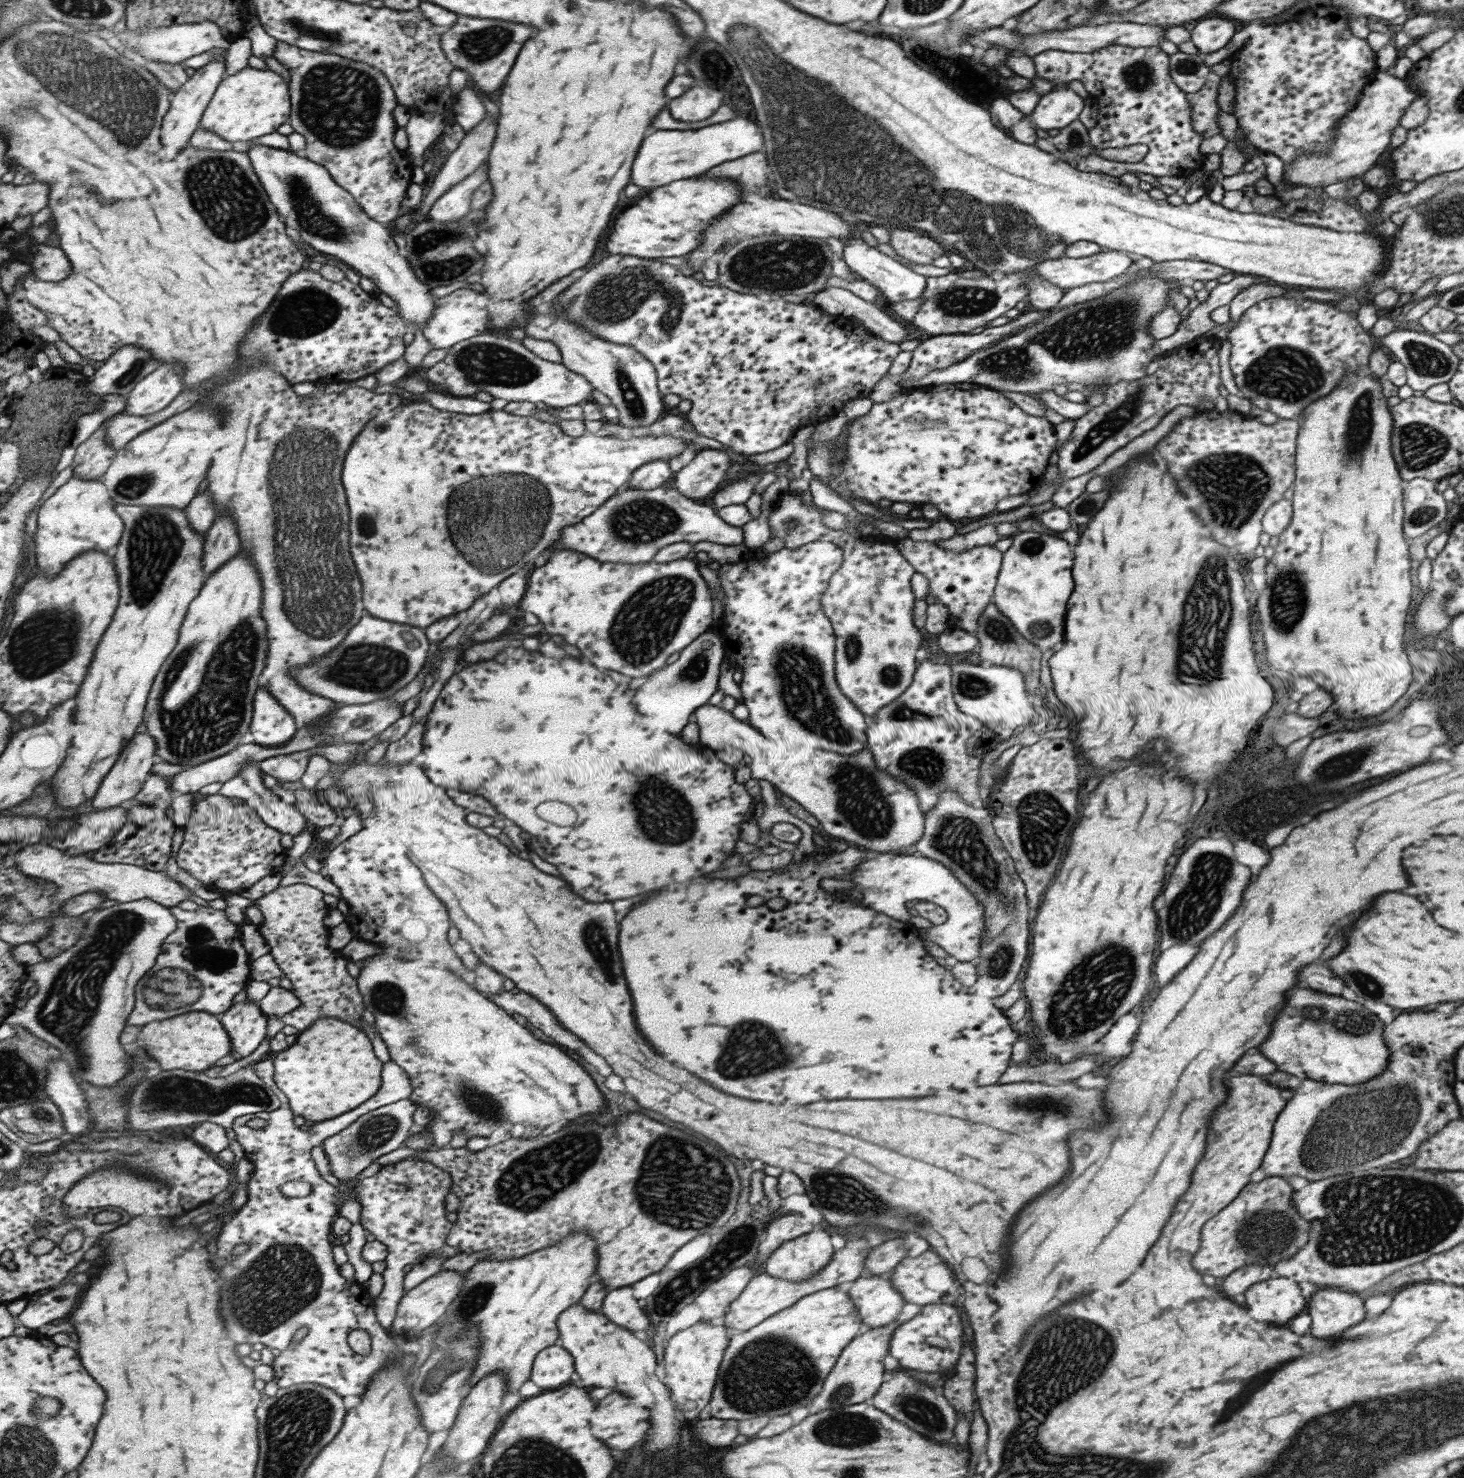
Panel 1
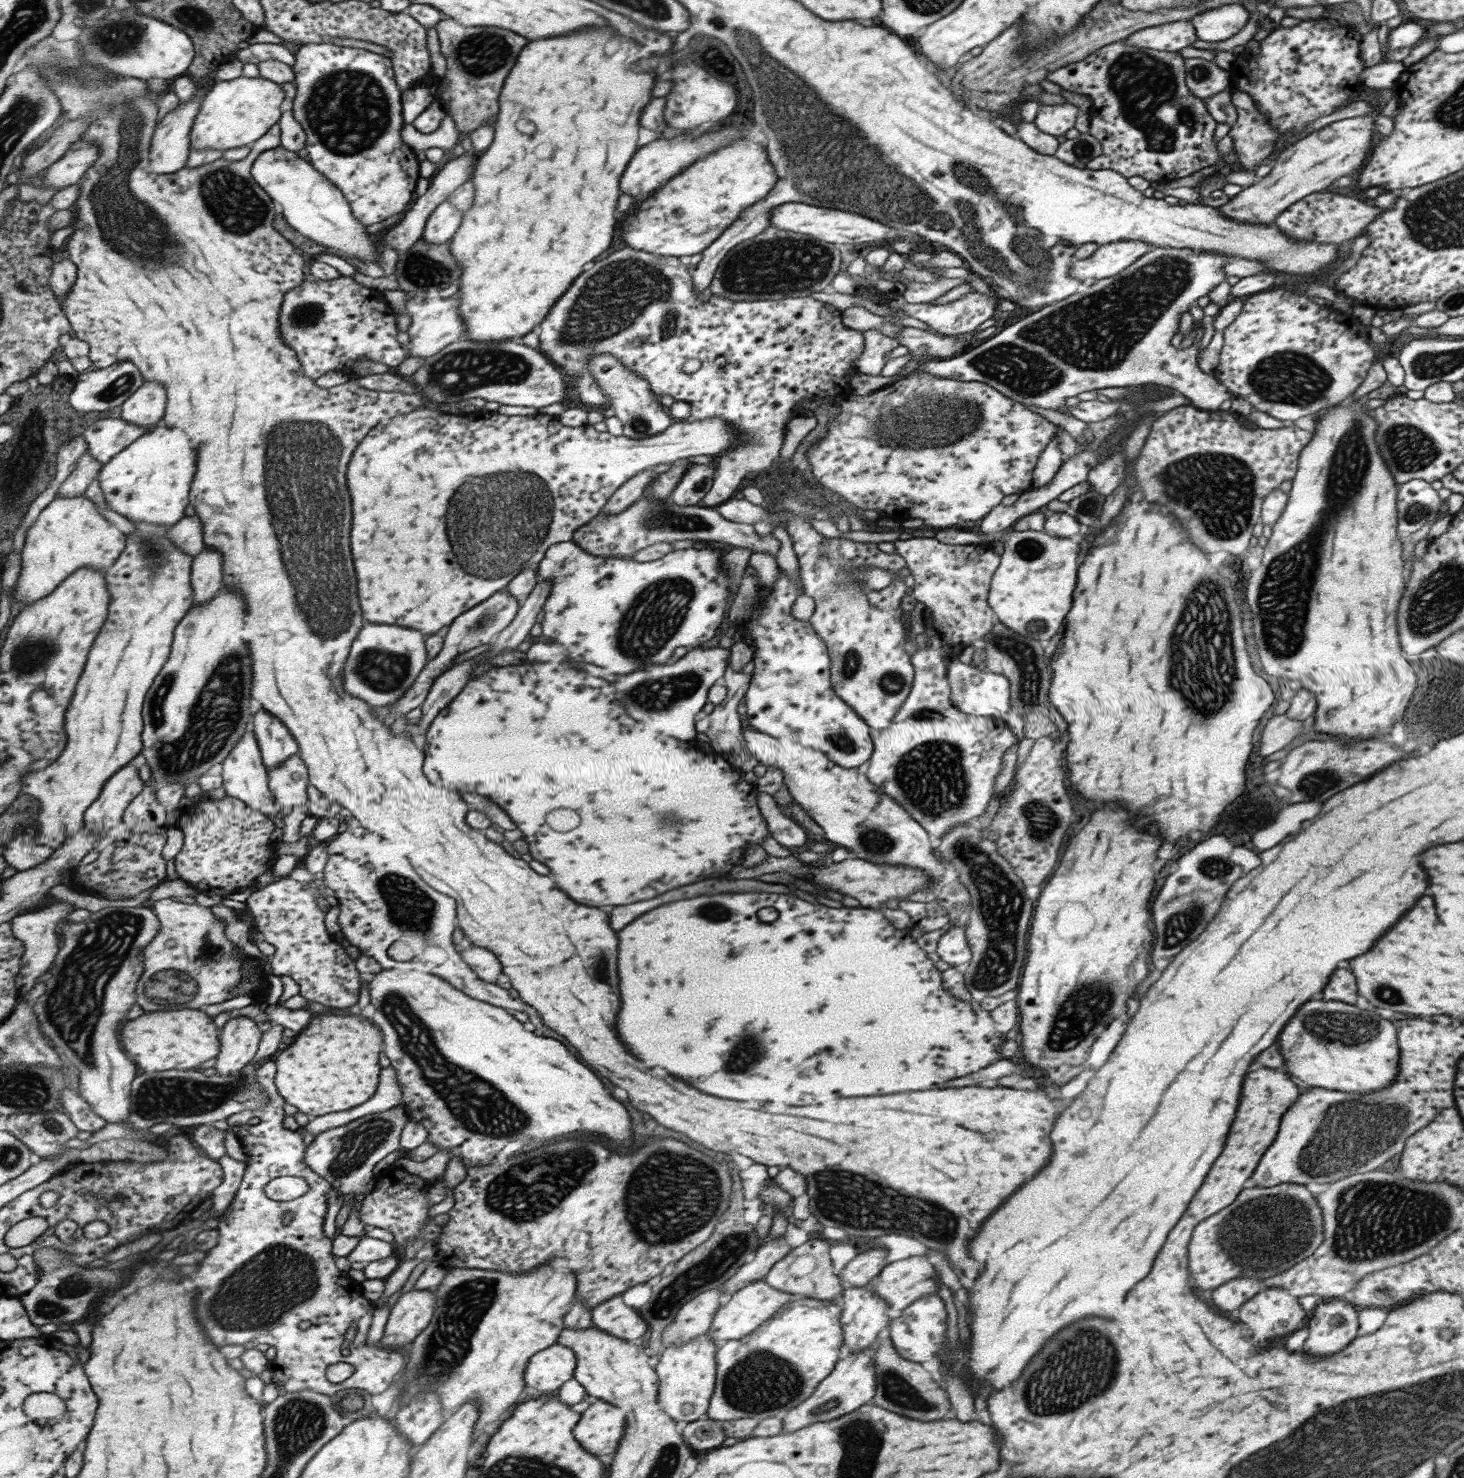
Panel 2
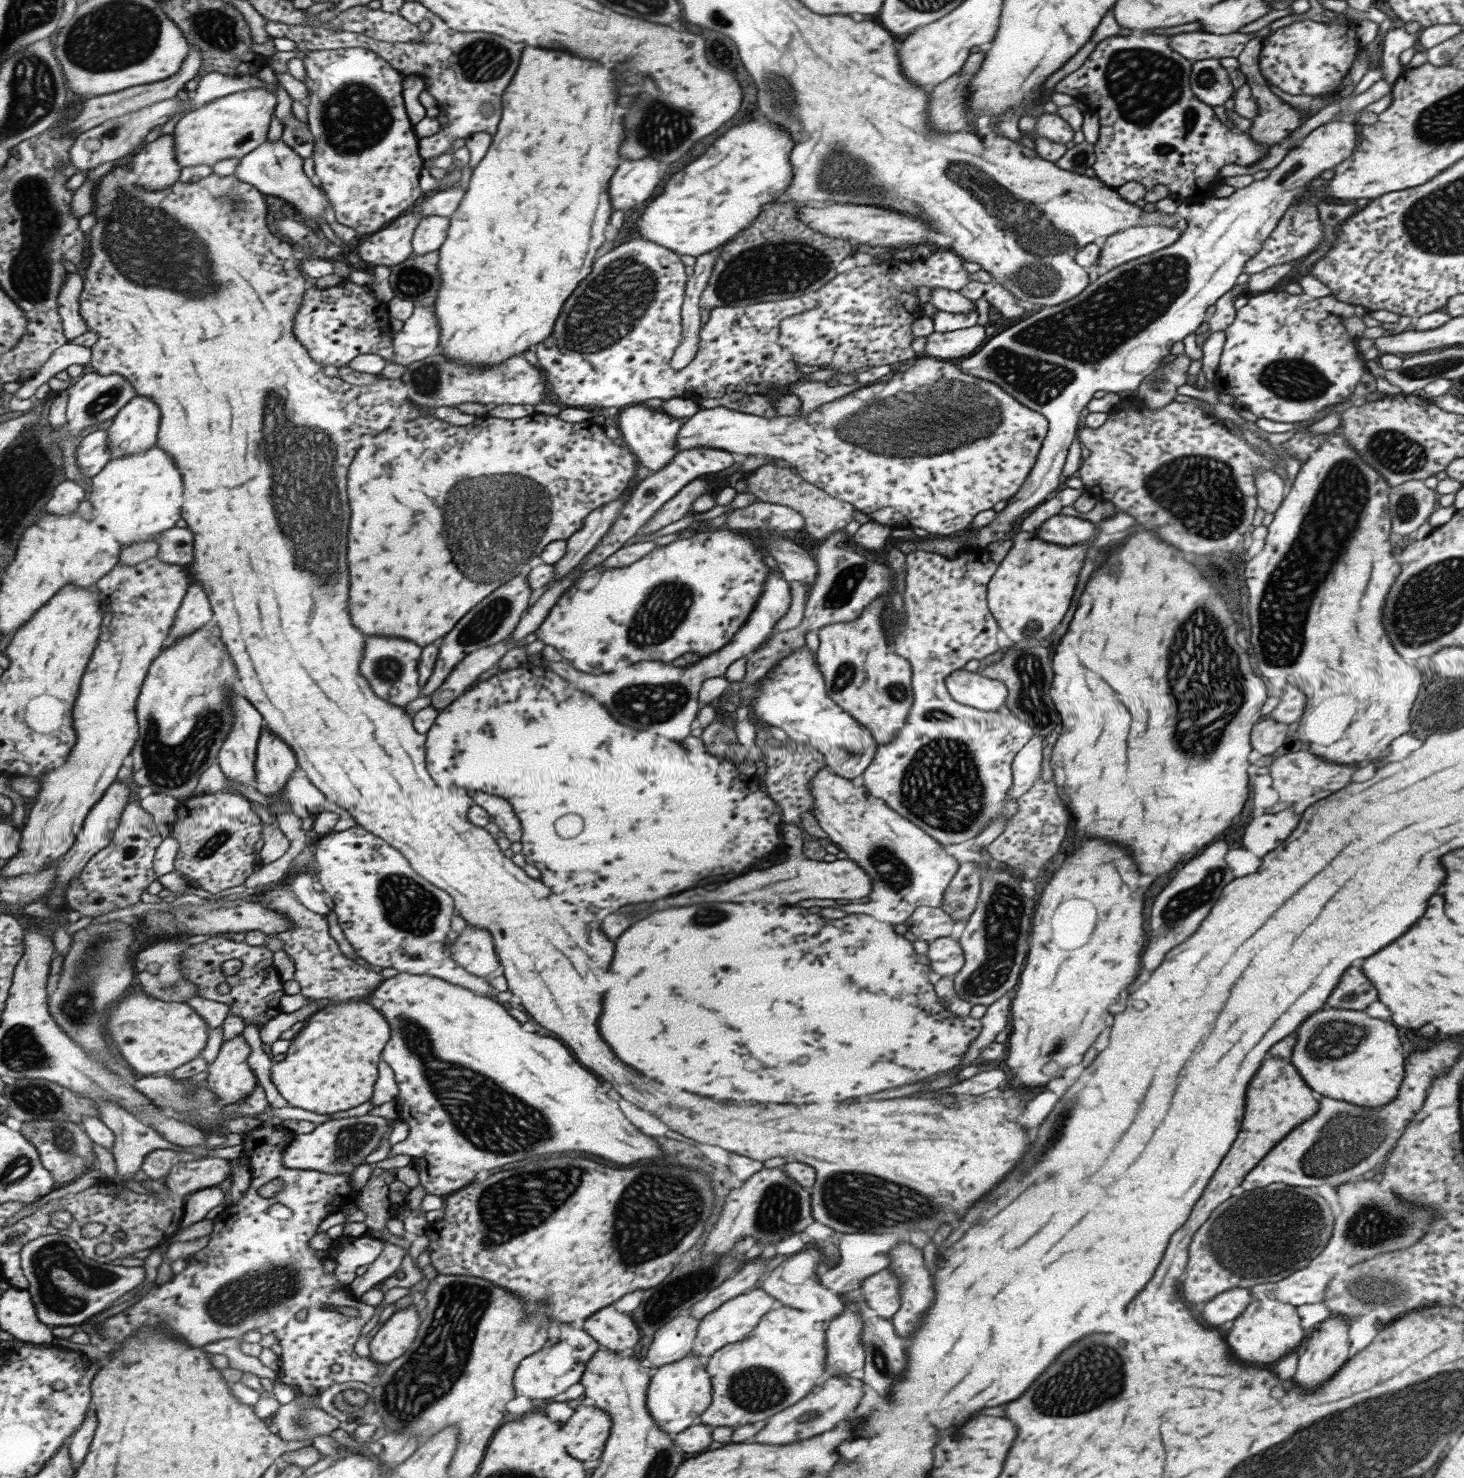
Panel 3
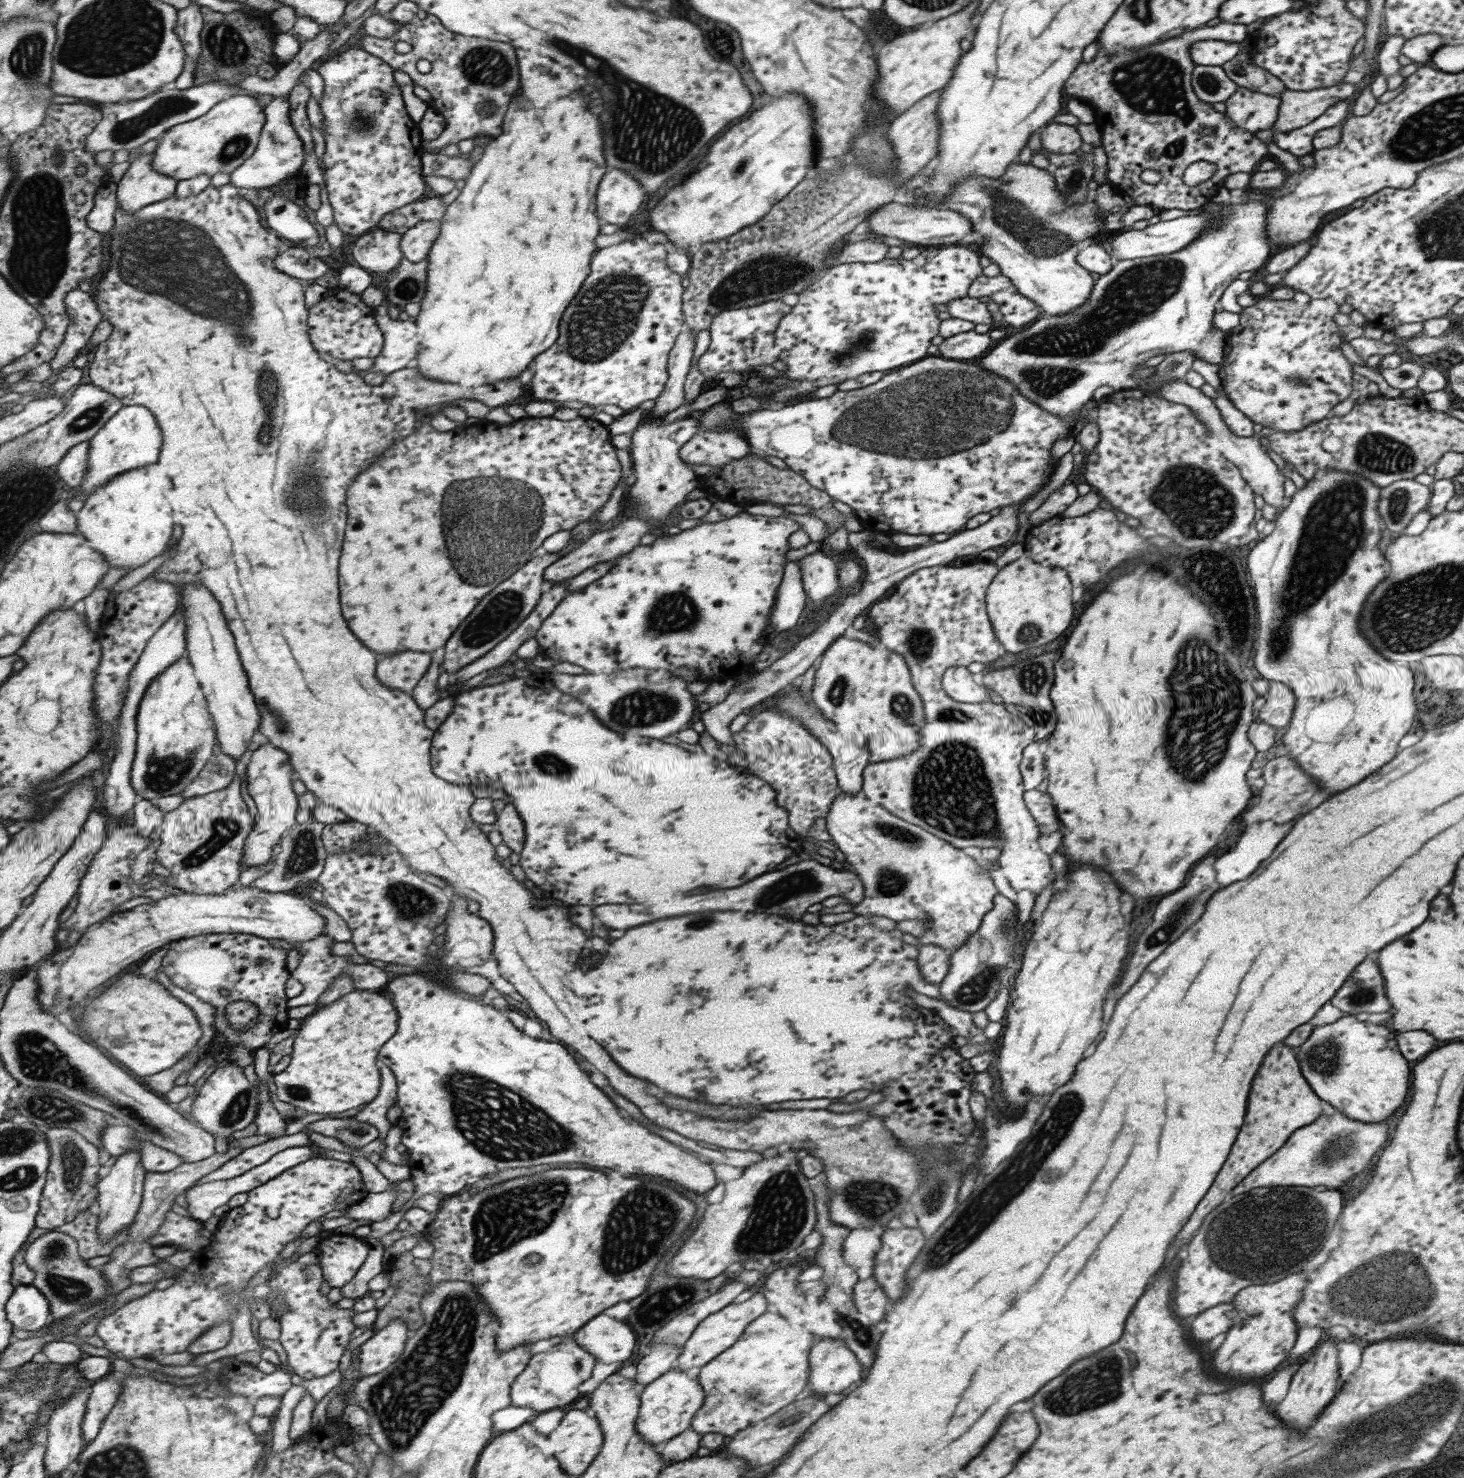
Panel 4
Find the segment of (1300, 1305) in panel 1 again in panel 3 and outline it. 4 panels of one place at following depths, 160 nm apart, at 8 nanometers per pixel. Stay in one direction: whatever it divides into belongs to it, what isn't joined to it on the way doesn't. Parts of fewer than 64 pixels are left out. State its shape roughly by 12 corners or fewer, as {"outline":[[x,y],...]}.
{"outline":[[1254,1298],[1225,1336],[1241,1362],[1269,1364],[1306,1337],[1296,1307]]}

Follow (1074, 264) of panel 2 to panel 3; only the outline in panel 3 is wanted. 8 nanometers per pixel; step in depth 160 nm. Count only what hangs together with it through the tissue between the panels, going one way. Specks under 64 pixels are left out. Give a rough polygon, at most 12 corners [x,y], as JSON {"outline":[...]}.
{"outline":[[1155,224],[1099,241],[1099,268],[1157,252],[1183,228]]}

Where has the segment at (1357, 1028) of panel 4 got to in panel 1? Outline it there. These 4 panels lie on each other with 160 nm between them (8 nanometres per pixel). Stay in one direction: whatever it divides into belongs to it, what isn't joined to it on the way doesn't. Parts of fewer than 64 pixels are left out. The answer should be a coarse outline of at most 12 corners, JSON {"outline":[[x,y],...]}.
{"outline":[[1297,986],[1257,1052],[1339,1085],[1387,1065],[1359,1002]]}

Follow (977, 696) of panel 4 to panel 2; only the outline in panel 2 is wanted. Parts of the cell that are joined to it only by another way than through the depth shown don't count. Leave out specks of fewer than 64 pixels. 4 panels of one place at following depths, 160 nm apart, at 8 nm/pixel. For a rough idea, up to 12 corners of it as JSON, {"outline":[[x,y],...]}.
{"outline":[[945,657],[959,712],[1001,720],[1010,710],[1006,676]]}

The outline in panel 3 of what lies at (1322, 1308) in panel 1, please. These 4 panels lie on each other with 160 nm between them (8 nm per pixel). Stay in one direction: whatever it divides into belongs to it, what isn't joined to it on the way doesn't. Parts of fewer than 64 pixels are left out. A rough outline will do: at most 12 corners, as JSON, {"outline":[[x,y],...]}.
{"outline":[[1330,1316],[1305,1337],[1293,1380],[1313,1390],[1347,1360],[1348,1322]]}

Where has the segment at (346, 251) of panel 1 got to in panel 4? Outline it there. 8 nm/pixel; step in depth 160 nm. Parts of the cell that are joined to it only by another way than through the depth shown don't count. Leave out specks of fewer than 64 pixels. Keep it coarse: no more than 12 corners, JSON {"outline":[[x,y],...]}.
{"outline":[[289,96],[266,108],[262,138],[230,176],[237,188],[269,188],[303,172],[306,148]]}

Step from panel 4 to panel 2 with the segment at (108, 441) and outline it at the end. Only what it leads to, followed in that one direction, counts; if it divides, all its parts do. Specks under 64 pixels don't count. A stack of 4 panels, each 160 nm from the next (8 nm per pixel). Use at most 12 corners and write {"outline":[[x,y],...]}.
{"outline":[[145,381],[120,417],[148,432],[167,412],[165,383]]}

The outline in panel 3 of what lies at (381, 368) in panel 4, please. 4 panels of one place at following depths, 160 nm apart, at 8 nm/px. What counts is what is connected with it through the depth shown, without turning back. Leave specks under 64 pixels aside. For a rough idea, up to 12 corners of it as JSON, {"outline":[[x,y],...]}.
{"outline":[[416,302],[393,333],[396,358],[409,366],[434,352],[439,327],[432,306]]}

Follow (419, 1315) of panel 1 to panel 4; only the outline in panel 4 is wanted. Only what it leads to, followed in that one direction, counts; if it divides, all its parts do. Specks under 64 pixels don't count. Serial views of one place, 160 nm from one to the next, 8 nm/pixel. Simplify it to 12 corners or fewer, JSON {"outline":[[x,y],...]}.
{"outline":[[392,1319],[360,1349],[360,1378],[406,1351],[411,1332]]}

